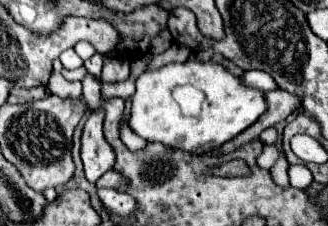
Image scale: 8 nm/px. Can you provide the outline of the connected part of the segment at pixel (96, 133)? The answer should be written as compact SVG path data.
M99 110L93 112L85 122L81 136L81 160L85 166L85 176L91 184L95 184L115 164L115 152L105 140L103 114Z

